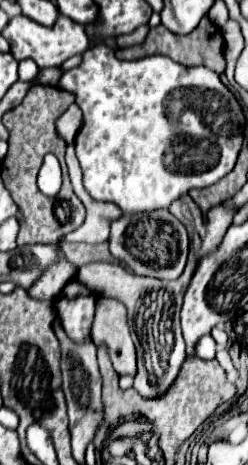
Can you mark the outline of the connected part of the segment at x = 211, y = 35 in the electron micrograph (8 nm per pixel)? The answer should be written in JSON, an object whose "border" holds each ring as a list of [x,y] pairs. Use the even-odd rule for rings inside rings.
{"border":[[[204,18],[198,28],[186,36],[176,36],[172,32],[168,32],[164,26],[156,26],[156,28],[150,28],[146,40],[138,46],[130,46],[130,48],[122,48],[122,50],[116,50],[116,56],[120,60],[138,60],[138,58],[146,58],[146,56],[152,56],[152,54],[162,54],[162,56],[170,56],[172,60],[176,60],[178,64],[186,67],[202,66],[214,70],[217,74],[224,74],[224,62],[222,62],[222,46],[224,46],[224,40],[222,40],[222,32],[220,28],[216,28],[208,18]]]}

